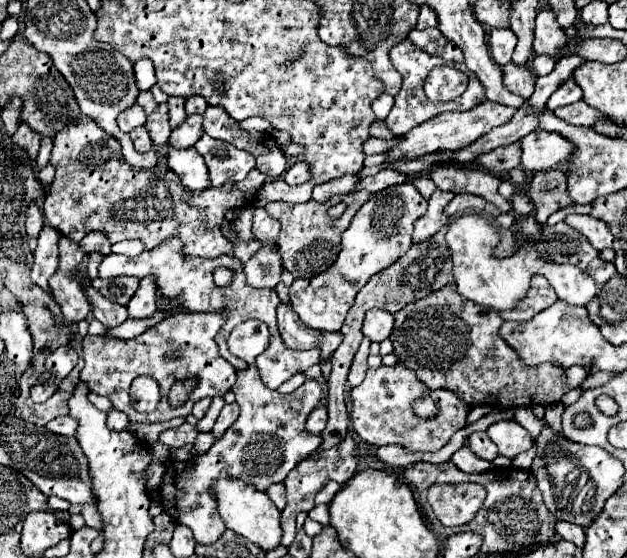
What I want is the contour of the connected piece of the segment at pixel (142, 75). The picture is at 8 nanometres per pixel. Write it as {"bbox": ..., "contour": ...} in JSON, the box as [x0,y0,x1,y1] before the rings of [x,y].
{"bbox":[135,59,155,91],"contour":[[[139,59],[135,61],[135,79],[139,91],[149,91],[155,85],[155,69],[149,59]]]}

